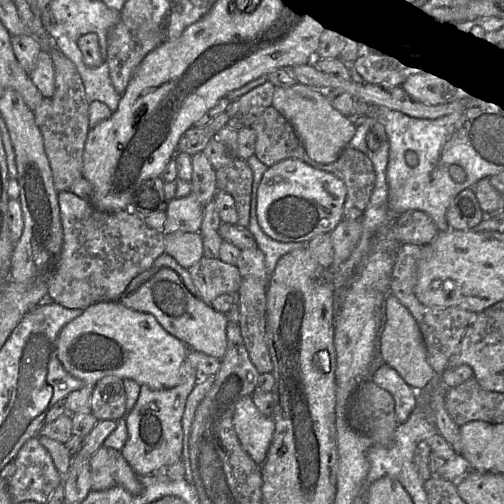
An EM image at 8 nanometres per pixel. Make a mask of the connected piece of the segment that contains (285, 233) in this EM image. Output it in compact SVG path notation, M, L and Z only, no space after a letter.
M288 158L269 167L257 189L256 214L262 230L272 239L281 242L309 242L315 236L331 233L343 219L347 196L345 183L327 172L297 158Z

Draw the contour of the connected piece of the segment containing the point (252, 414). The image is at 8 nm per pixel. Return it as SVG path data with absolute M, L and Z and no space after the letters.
M245 396L236 404L233 426L243 449L262 467L275 431L273 416L263 415L252 396Z

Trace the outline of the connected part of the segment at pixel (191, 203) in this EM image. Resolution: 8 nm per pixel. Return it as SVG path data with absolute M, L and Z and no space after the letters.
M192 191L185 197L175 197L170 200L167 207L167 221L163 231L166 234L174 232L199 232L205 205L203 205L197 194Z

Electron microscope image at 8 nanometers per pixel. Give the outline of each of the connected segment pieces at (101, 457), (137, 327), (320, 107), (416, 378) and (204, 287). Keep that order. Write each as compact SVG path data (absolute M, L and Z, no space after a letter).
M102 446L90 459L91 490L104 491L122 487L132 495L140 495L143 485L121 451Z
M120 301L95 303L82 314L66 324L57 340L58 358L66 371L83 382L83 387L73 391L65 398L66 407L71 414L90 413L91 396L97 382L105 376L129 378L140 386L146 385L155 390L170 389L177 386L182 378L182 365L188 355L187 345L168 333L154 315L125 307Z
M303 83L277 86L272 105L293 125L308 155L319 163L335 162L356 131L350 117L334 108L325 94Z
M392 293L385 301L386 324L380 339L382 361L395 369L415 391L421 391L437 374L427 358L427 351L419 324L409 309Z
M204 256L188 271L202 300L209 305L221 294L237 292L243 280L236 265L225 263L220 258Z

